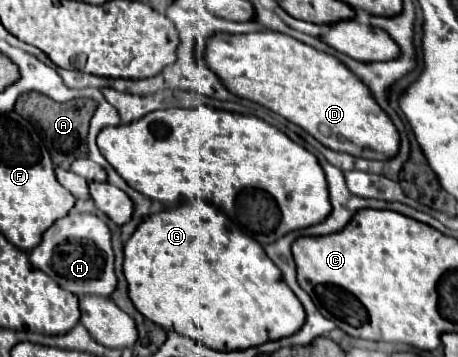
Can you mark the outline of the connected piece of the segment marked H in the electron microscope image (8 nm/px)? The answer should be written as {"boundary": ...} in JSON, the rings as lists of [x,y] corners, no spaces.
{"boundary":[[[70,210],[64,218],[58,218],[42,236],[40,244],[28,252],[30,262],[46,272],[54,282],[58,282],[64,290],[86,296],[110,296],[116,290],[116,274],[114,274],[114,252],[110,244],[110,228],[94,214],[82,214]]]}

